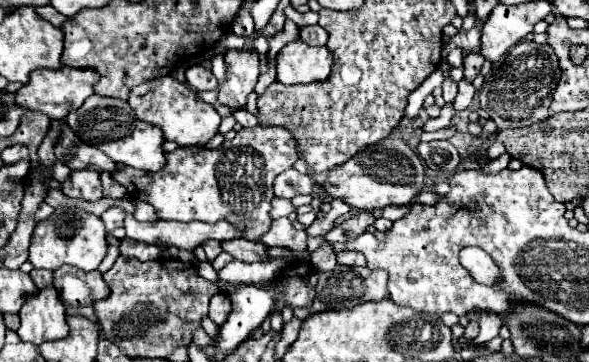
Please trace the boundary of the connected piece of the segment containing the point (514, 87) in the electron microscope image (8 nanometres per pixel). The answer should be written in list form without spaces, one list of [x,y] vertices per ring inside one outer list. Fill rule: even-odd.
[[[524,40],[524,42],[518,42],[516,46],[512,46],[506,52],[506,56],[502,56],[494,64],[492,72],[484,78],[484,86],[478,92],[480,108],[490,114],[490,118],[496,122],[498,130],[530,126],[530,124],[546,120],[550,116],[550,108],[548,108],[550,106],[550,94],[554,92],[556,84],[558,84],[558,58],[554,58],[554,52],[550,50],[550,46]]]

